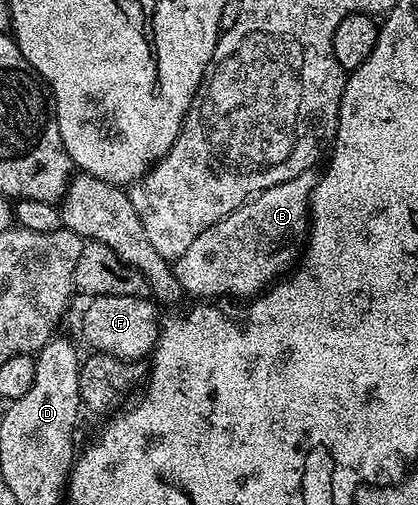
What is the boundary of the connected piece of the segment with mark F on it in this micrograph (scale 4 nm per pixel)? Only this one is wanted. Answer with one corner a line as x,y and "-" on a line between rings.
100,294
88,302
90,304
83,314
81,330
94,351
126,361
140,361
152,353
161,324
159,318
157,322
158,307
148,297

